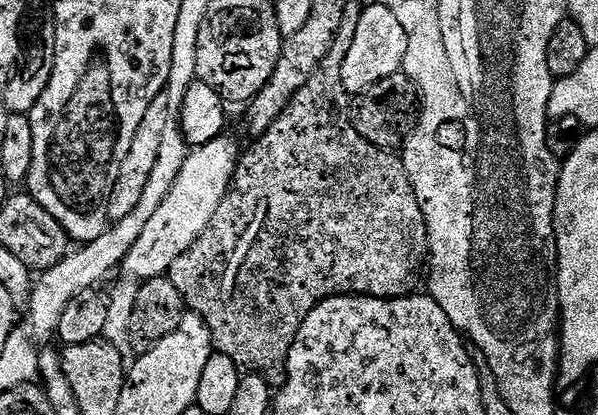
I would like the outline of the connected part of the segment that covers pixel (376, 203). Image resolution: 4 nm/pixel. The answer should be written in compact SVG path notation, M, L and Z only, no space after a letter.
M322 66L314 73L311 81L295 93L295 97L287 107L256 140L257 143L249 152L240 156L237 172L233 174L233 184L219 201L219 209L215 209L215 217L211 217L211 225L199 233L199 237L171 265L167 278L173 282L175 289L185 298L185 306L192 314L199 316L213 335L213 349L216 354L231 357L237 366L249 373L262 375L269 380L270 388L280 389L285 383L285 362L289 360L291 345L295 341L297 331L303 321L315 310L324 299L334 299L337 295L369 295L373 299L404 299L418 290L417 278L422 278L423 268L429 255L429 230L423 217L423 209L415 197L415 189L409 180L405 168L405 160L400 154L384 151L382 147L371 145L351 125L349 120L349 104L351 96L341 80L340 66Z

